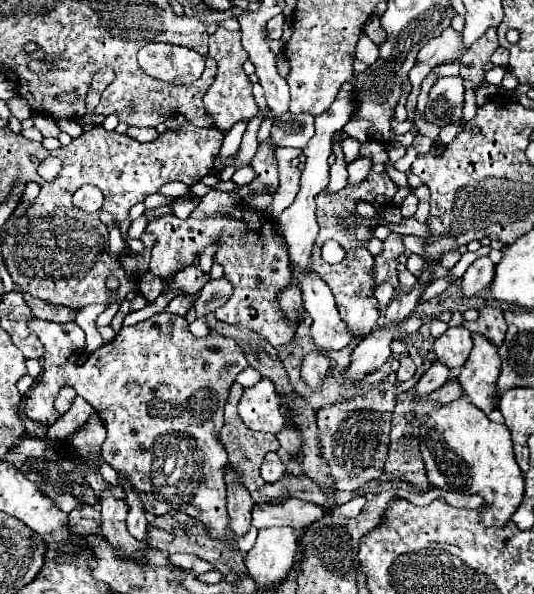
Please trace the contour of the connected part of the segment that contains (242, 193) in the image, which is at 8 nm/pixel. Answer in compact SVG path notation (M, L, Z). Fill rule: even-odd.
M272 139L260 143L254 155L254 171L254 181L236 187L232 193L210 187L206 197L202 197L198 207L184 221L172 213L150 221L146 233L156 237L150 253L150 271L162 279L170 277L176 271L194 265L196 257L200 257L208 245L216 243L218 251L214 253L214 263L224 267L224 279L232 283L234 291L230 299L214 311L214 315L224 323L248 327L270 341L270 345L280 347L294 339L292 327L276 307L276 293L290 281L288 251L284 239L276 235L276 223L264 211L258 211L246 203L252 195L264 195L278 189L278 159Z

